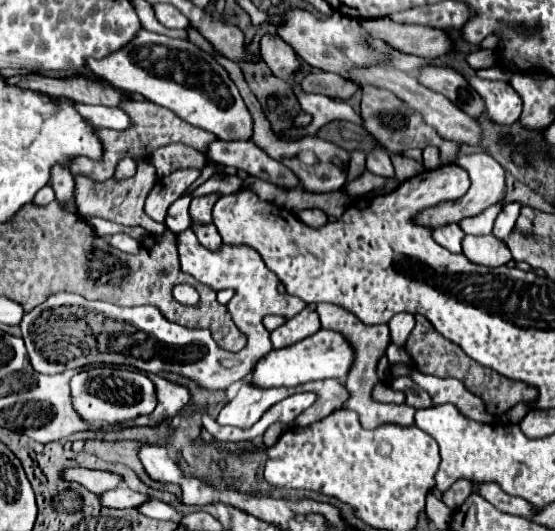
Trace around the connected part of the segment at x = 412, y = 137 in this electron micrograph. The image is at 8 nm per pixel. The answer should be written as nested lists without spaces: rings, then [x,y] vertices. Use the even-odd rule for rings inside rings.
[[[364,87],[362,89],[362,119],[364,127],[390,151],[390,153],[400,153],[412,147],[424,149],[428,145],[436,145],[440,149],[440,161],[454,163],[456,157],[460,157],[460,147],[452,147],[452,141],[446,141],[440,137],[428,123],[424,123],[422,115],[416,113],[412,107],[408,107],[404,101],[400,101],[394,93],[378,87]]]

